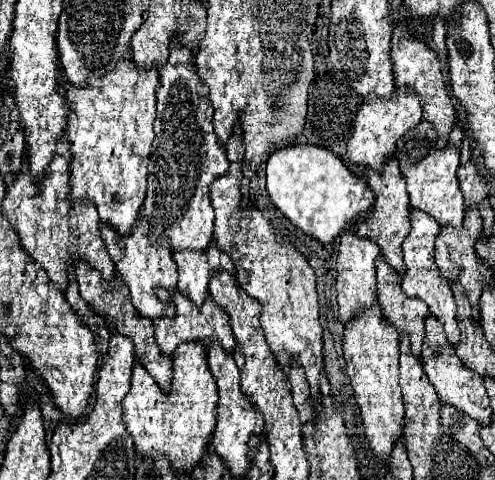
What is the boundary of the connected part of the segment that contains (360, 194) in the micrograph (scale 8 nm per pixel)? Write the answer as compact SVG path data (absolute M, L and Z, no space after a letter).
M288 145L268 157L268 193L272 203L306 235L320 243L334 241L356 215L368 213L374 193L332 151L318 145Z

